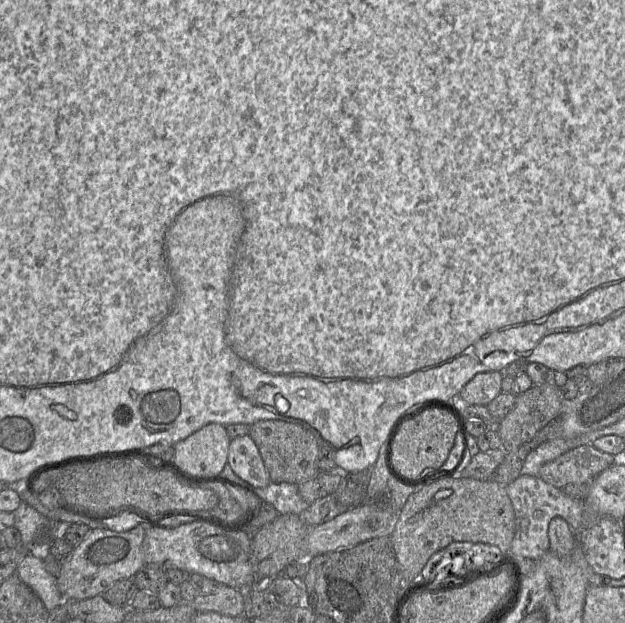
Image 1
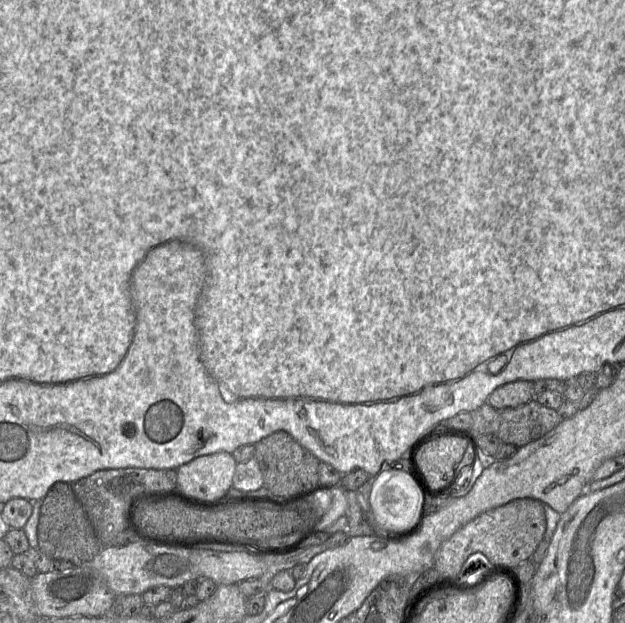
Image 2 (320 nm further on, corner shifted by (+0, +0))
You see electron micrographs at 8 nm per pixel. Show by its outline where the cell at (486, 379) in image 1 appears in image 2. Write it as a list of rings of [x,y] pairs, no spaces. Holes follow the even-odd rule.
[[[515,380],[497,387],[488,397],[487,402],[501,411],[505,408],[518,407],[535,399],[535,387],[532,381]]]

